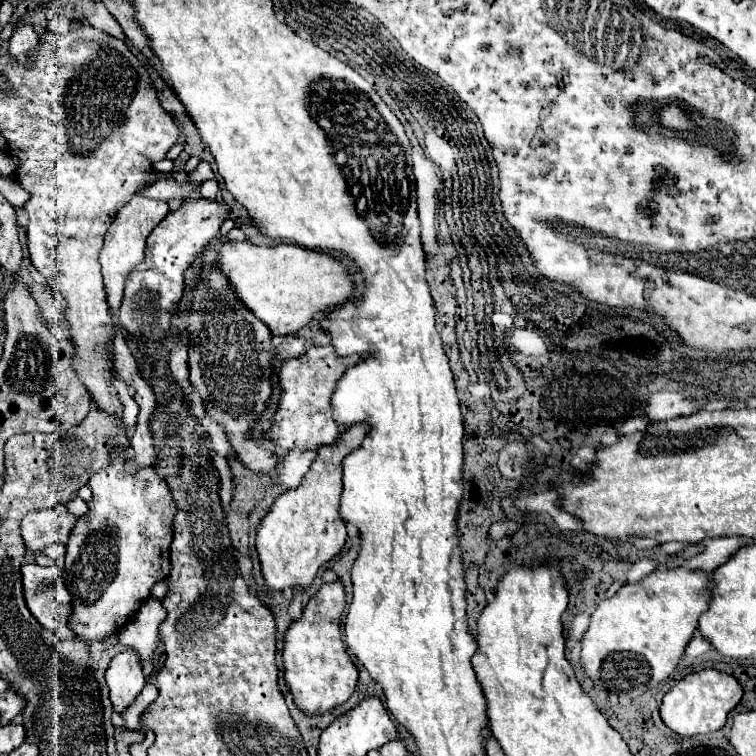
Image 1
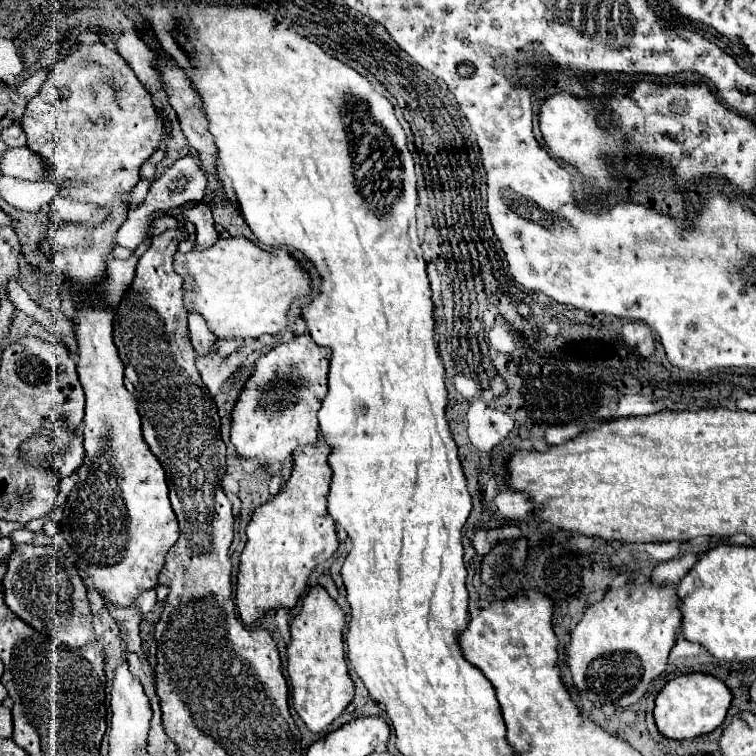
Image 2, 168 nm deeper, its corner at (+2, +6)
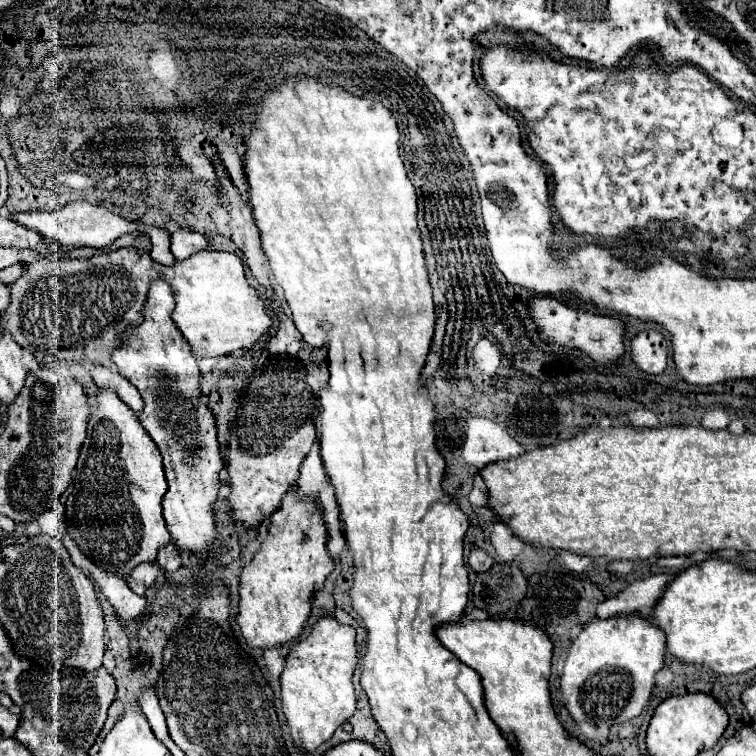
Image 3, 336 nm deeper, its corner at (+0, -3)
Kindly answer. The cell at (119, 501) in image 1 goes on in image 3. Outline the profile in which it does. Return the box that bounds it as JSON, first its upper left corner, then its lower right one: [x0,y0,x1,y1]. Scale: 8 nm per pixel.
[66,388,172,578]

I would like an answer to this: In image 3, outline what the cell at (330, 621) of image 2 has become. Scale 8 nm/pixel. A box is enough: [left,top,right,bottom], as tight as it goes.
[280,616,358,752]

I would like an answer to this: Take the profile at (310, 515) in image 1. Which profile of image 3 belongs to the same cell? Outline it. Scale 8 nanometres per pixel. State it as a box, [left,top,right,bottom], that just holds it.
[236,486,334,648]

